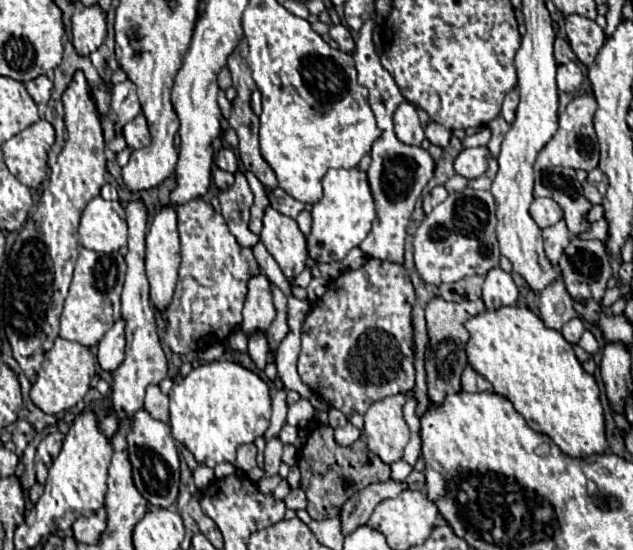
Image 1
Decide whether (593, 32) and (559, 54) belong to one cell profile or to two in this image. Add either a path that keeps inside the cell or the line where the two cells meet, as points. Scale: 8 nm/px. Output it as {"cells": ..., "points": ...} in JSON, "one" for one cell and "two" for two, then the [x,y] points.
{"cells":"two","points":[[563,35],[570,43],[570,46],[574,51],[576,60]]}

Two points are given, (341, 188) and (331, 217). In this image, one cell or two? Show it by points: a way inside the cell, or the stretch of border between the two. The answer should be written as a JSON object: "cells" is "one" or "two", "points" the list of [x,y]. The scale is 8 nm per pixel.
{"cells":"one","points":[[335,214]]}

